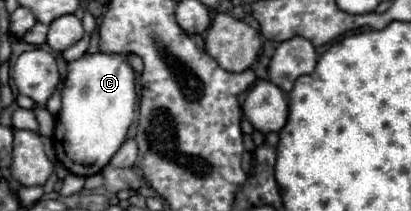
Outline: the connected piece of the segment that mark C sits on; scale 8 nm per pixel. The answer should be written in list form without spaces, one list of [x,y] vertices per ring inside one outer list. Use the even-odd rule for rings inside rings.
[[[82,56],[70,66],[70,74],[64,82],[62,92],[62,108],[56,116],[56,128],[54,128],[54,150],[58,162],[76,176],[92,176],[98,174],[112,156],[120,150],[120,146],[126,140],[128,128],[134,120],[136,110],[136,86],[134,86],[134,70],[124,64],[124,56]]]

